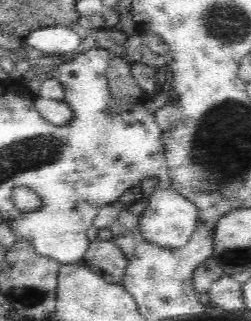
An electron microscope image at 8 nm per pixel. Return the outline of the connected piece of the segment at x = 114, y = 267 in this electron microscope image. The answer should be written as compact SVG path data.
M96 240L88 246L88 252L82 260L82 264L96 274L100 274L110 284L122 284L122 278L128 268L126 254L120 246L114 244L114 240Z

